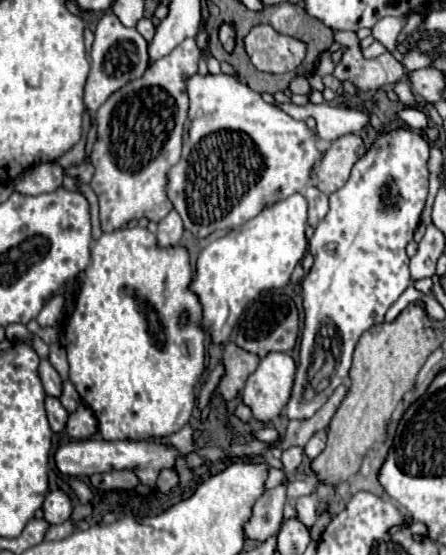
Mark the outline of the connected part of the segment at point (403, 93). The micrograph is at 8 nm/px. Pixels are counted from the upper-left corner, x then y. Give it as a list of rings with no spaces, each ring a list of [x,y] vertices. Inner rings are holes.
[[[399,81],[395,87],[393,87],[395,95],[397,95],[397,101],[403,105],[403,107],[417,107],[417,109],[423,109],[425,105],[423,103],[417,103],[415,101],[415,95],[411,93],[411,87],[405,83],[405,81]]]

